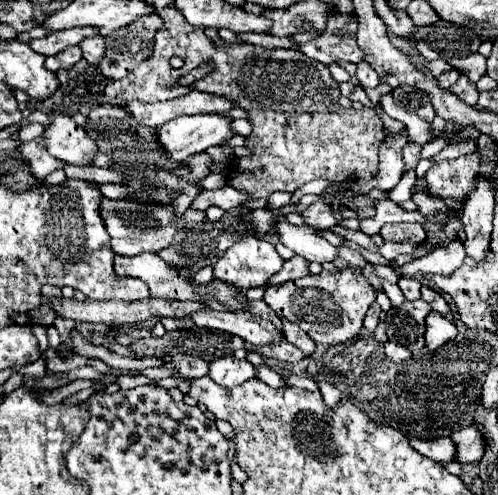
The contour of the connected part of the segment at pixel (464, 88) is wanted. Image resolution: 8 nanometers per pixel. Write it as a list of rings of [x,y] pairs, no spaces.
[[[461,76],[461,78],[451,86],[451,92],[457,94],[465,104],[471,104],[471,106],[477,104],[477,96],[479,96],[477,86],[471,84],[471,82],[467,80],[467,76]]]

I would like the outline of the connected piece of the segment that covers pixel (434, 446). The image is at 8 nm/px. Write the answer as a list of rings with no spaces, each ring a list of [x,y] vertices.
[[[407,436],[409,444],[421,452],[423,456],[427,458],[433,458],[435,462],[441,462],[441,464],[447,464],[451,462],[453,458],[453,442],[449,442],[451,438],[435,438],[435,440],[423,440],[423,438],[415,438],[415,436]]]

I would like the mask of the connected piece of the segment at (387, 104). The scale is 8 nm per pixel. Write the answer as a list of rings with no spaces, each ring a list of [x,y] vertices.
[[[385,94],[381,98],[381,108],[393,118],[393,120],[399,120],[401,124],[407,126],[407,132],[409,132],[409,140],[411,142],[417,142],[421,146],[425,146],[425,142],[431,142],[431,136],[429,136],[429,130],[431,130],[431,124],[421,120],[417,114],[409,114],[405,110],[399,110],[399,106],[393,104],[393,98],[391,94]]]

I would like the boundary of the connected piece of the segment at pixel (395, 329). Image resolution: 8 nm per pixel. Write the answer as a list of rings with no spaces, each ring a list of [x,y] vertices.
[[[425,300],[405,302],[401,308],[391,308],[385,316],[387,336],[391,342],[397,342],[411,352],[421,350],[425,346],[425,318],[431,312]]]

